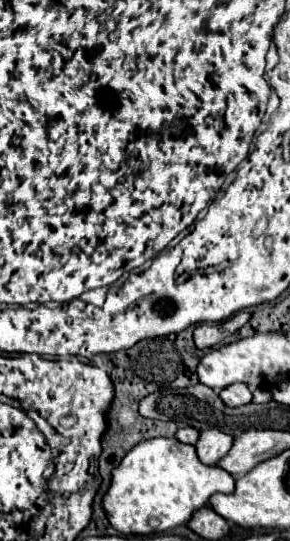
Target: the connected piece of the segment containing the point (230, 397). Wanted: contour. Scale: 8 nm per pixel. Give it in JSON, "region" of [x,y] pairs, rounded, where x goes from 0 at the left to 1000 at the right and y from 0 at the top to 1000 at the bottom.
{"region":[[[800,710],[800,713],[779,713],[772,721],[759,721],[759,736],[779,750],[814,754],[814,750],[862,747],[869,743],[869,725],[848,710]]]}

